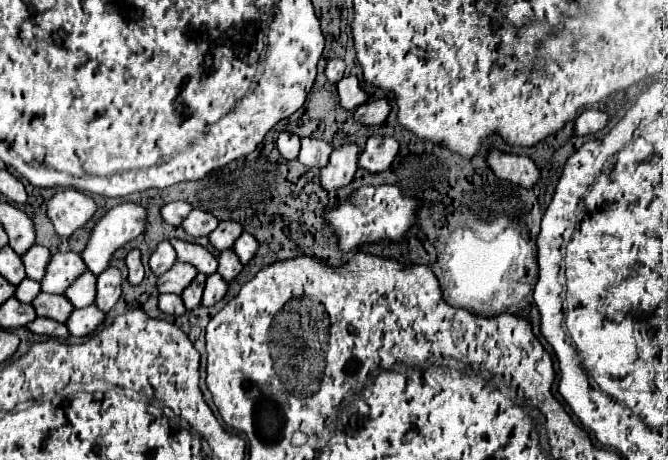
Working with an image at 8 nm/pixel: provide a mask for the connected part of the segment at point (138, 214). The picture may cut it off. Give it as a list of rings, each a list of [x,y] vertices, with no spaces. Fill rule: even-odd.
[[[125,202],[111,208],[93,228],[87,248],[81,258],[93,274],[101,274],[109,266],[115,250],[143,234],[147,224],[147,210],[141,204]]]

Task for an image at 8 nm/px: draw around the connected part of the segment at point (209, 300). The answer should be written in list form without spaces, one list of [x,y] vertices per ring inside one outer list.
[[[217,272],[211,274],[211,276],[207,278],[205,292],[203,292],[203,302],[201,302],[201,304],[203,304],[203,306],[213,306],[215,302],[219,302],[219,300],[225,296],[227,288],[229,288],[229,284],[227,284],[225,280],[221,280],[221,276],[217,276]]]

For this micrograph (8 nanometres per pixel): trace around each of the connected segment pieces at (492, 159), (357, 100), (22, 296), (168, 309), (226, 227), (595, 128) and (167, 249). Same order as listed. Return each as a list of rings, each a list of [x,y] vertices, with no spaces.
[[[491,152],[487,162],[499,180],[507,180],[507,182],[517,184],[527,190],[533,188],[541,176],[537,166],[533,164],[533,160],[527,156],[511,156],[511,154]]]
[[[347,76],[337,82],[337,92],[341,98],[341,106],[345,110],[355,110],[363,102],[367,102],[367,94],[361,90],[359,80],[355,76]]]
[[[25,278],[19,286],[17,286],[17,292],[15,292],[15,298],[25,302],[25,304],[31,304],[41,292],[41,284],[39,282],[33,282],[29,278]]]
[[[161,294],[159,296],[159,308],[165,314],[175,314],[175,316],[181,316],[187,310],[185,304],[181,304],[181,296],[179,294]]]
[[[225,220],[225,222],[219,222],[219,226],[209,234],[209,240],[217,250],[227,250],[235,244],[241,232],[243,232],[241,224],[237,224],[235,220]]]
[[[585,110],[577,120],[575,120],[575,134],[577,136],[587,136],[587,134],[597,134],[607,126],[609,116],[605,112],[597,110]]]
[[[161,242],[159,246],[157,246],[157,250],[151,254],[151,258],[149,258],[149,266],[151,266],[151,270],[155,272],[155,276],[161,276],[161,274],[165,274],[175,262],[177,262],[177,258],[175,258],[177,254],[173,252],[173,248],[171,248],[171,242]]]

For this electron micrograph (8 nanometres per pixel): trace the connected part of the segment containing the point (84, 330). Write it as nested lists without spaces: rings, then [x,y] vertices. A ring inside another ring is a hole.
[[[91,304],[87,308],[79,308],[77,312],[73,312],[67,320],[67,328],[69,328],[71,336],[87,336],[105,322],[105,316],[107,314],[103,314],[101,308]]]

